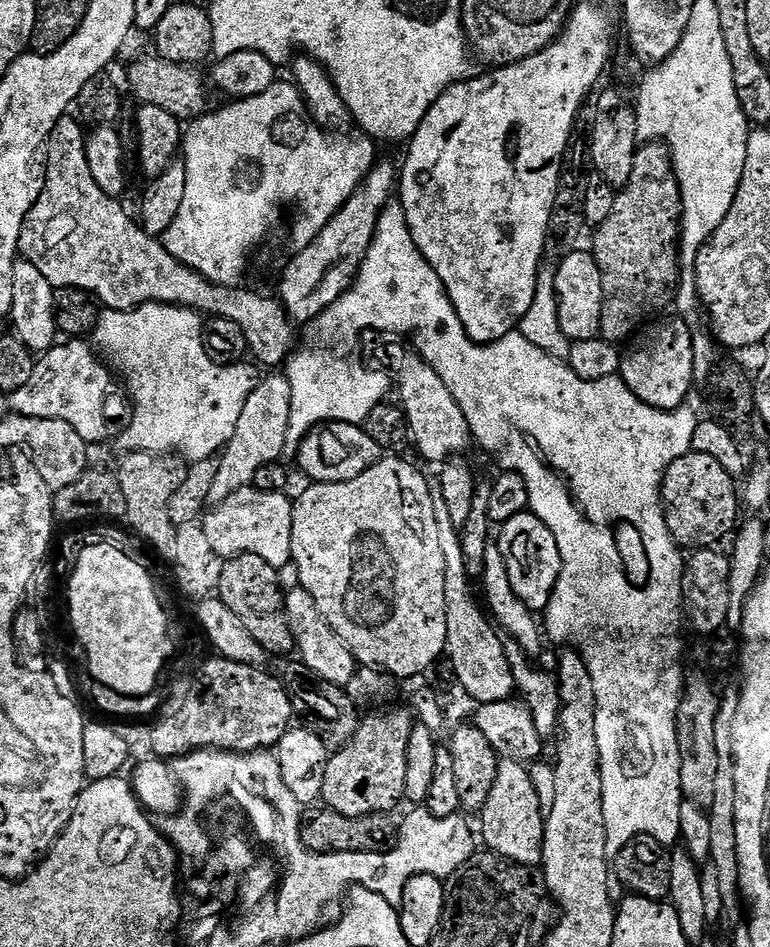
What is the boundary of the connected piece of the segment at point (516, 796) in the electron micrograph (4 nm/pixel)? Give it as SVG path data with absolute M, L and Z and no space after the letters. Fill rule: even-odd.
M500 760L497 763L496 777L492 780L492 785L487 785L486 795L483 797L480 808L480 834L478 830L478 840L485 844L492 852L497 852L500 856L505 856L508 860L513 860L516 864L540 864L540 843L544 837L544 821L542 819L542 804L536 797L536 788L532 785L532 776L529 769L522 764L515 764L512 760Z

